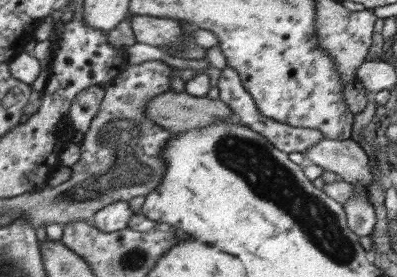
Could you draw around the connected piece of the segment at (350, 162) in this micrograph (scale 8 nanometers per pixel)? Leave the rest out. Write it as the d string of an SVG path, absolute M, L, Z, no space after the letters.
M322 136L320 143L304 151L314 165L338 174L344 182L364 184L367 189L374 181L368 167L367 156L362 148L350 138L330 140Z

